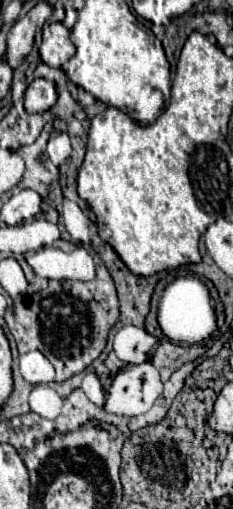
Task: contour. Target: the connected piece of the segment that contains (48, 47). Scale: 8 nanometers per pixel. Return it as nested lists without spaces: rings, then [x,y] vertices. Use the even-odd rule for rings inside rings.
[[[51,22],[43,28],[42,34],[39,46],[41,60],[53,68],[63,68],[75,54],[75,46],[69,40],[69,30],[61,22]]]

